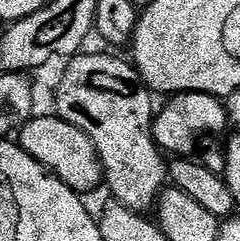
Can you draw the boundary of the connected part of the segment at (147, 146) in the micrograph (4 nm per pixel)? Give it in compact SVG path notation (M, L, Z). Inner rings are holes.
M86 51L75 56L67 65L70 66L63 71L62 82L58 85L57 116L80 127L80 131L84 131L88 139L92 139L98 158L102 160L105 184L110 184L115 197L113 200L117 204L140 214L153 210L163 189L168 185L168 161L153 137L156 106L154 107L155 98L151 90L146 88L146 82L139 77L138 70L129 60L121 61L120 58L109 57L106 53Z

